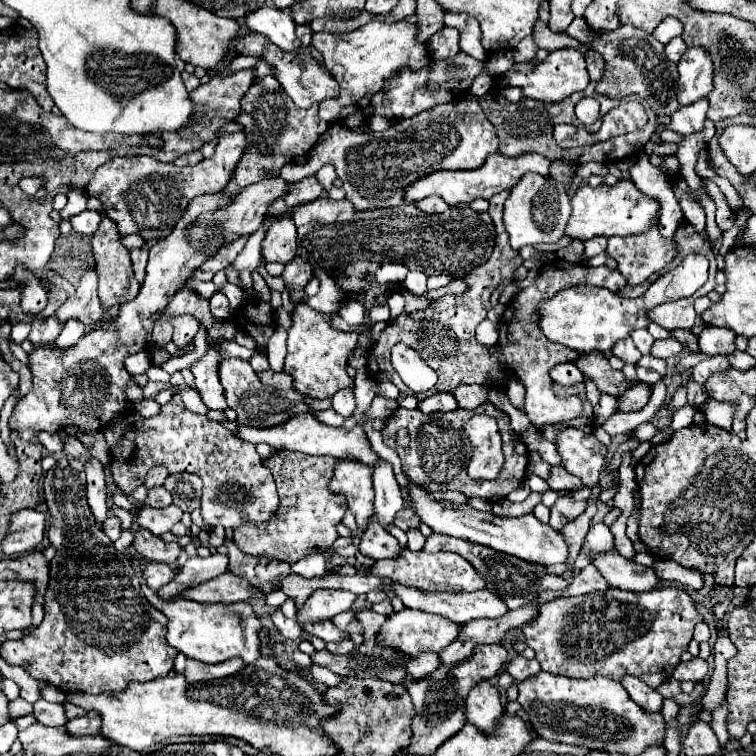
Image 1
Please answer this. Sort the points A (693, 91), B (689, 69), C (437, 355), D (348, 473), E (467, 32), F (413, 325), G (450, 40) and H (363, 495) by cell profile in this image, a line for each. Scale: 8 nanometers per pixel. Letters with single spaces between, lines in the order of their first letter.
A B
C F
D H
E
G

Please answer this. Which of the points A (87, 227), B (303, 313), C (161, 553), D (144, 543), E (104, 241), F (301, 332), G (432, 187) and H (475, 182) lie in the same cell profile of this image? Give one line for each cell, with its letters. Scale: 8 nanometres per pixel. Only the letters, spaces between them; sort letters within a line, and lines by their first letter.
A
B F
C D
E
G H

